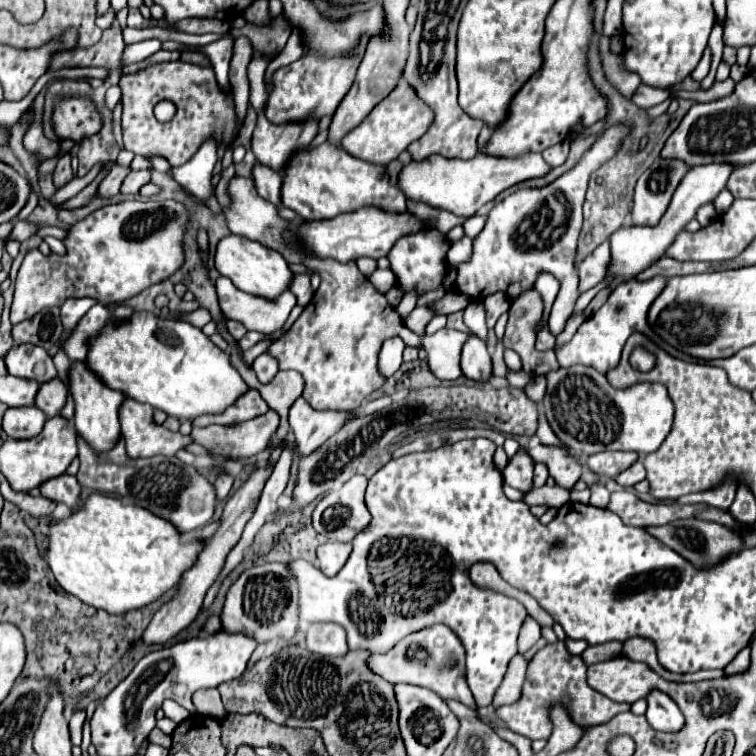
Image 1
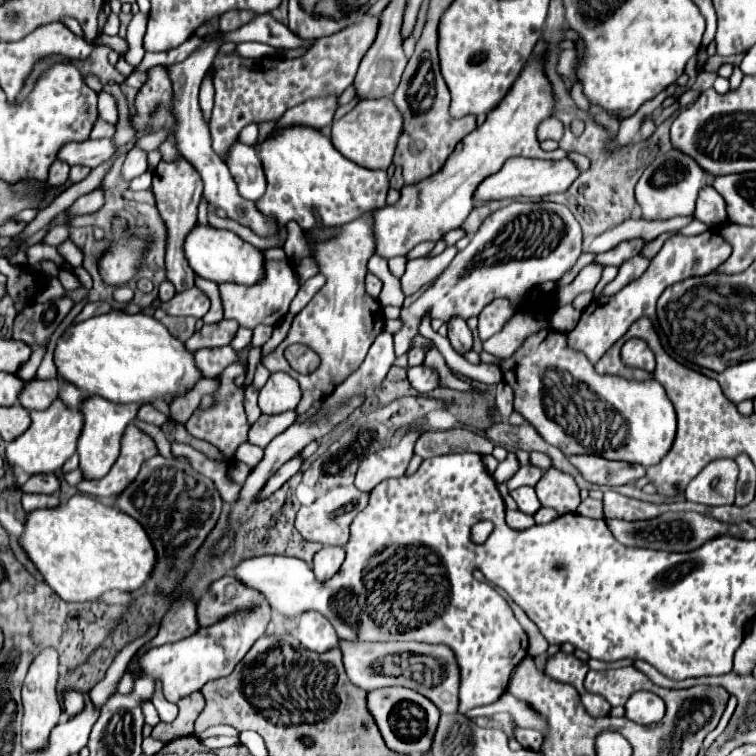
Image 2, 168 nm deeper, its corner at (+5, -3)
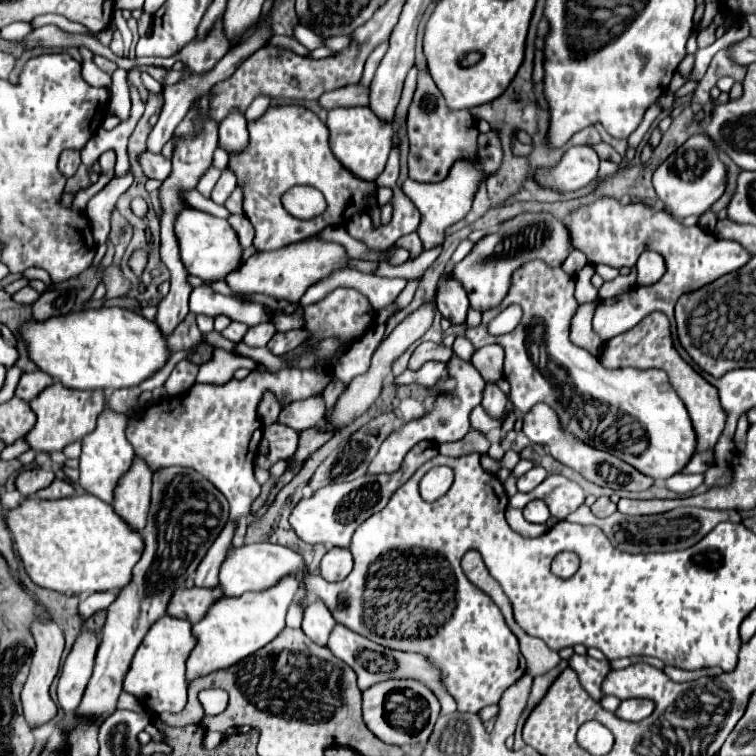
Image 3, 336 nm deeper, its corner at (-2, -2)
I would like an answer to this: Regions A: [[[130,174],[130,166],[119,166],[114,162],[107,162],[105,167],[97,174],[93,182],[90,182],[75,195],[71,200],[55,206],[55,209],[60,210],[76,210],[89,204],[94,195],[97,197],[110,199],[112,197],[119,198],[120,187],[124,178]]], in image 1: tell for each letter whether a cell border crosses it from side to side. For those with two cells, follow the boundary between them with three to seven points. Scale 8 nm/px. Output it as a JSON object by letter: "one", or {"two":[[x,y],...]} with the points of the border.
{"A":{"two":[[115,164],[98,184],[95,190],[96,194]]}}

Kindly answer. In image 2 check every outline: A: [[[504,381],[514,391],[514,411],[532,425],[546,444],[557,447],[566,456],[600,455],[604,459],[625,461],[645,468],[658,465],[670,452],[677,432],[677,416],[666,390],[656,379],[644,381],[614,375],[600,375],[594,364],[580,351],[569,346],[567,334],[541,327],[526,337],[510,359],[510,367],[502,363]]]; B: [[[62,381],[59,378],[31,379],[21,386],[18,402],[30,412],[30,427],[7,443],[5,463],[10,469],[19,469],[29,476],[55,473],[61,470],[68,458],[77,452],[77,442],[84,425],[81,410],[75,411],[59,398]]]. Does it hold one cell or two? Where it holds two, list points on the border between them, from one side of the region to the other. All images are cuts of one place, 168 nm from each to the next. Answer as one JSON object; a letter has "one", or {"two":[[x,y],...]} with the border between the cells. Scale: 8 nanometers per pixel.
{"A":"one","B":{"two":[[58,398],[41,410],[32,409],[29,411]]}}

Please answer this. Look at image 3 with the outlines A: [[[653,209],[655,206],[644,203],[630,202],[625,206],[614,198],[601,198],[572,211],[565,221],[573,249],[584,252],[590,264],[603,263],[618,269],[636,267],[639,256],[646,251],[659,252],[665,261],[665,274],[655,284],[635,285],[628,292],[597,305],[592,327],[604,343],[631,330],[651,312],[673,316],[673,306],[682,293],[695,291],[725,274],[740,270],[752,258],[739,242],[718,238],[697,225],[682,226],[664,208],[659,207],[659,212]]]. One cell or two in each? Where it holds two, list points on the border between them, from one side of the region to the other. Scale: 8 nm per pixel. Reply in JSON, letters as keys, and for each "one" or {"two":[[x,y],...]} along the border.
{"A":"one"}

